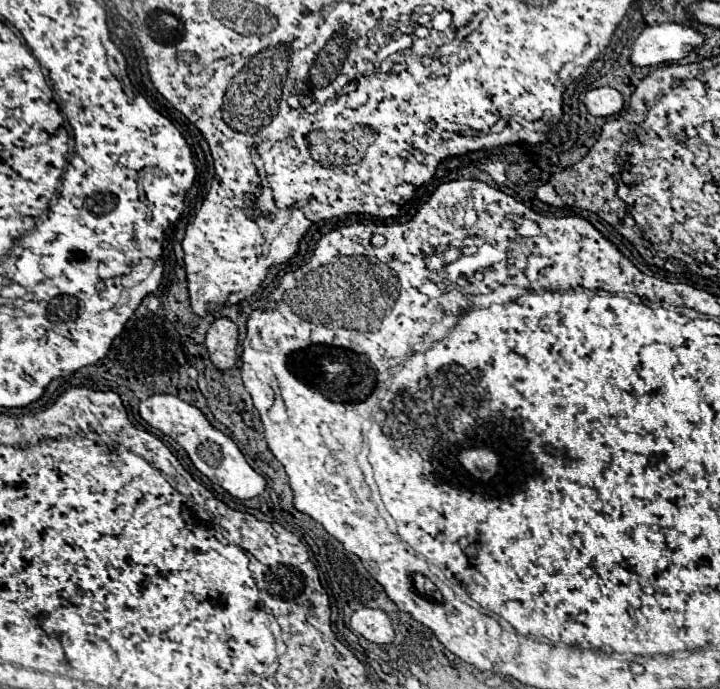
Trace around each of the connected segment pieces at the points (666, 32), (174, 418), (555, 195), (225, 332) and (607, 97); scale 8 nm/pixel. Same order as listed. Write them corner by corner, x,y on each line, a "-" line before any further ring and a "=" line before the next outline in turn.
666,22
642,30
642,34
634,42
630,60
636,66
658,66
666,62
678,62
702,44
704,34
694,26
=
154,394
140,402
140,416
152,428
158,428
166,436
174,438
188,452
192,464
204,476
208,476
212,482
216,482
224,490
228,490
232,496
236,496
240,500
254,498
254,496
262,494
262,490
266,488
266,480
258,472
252,470
252,466
246,462
246,458
242,456
236,442
232,438
228,438
224,432
220,432
218,428
214,428
196,406
192,406
172,394
=
548,182
536,190
536,198
538,198
538,200
542,200
544,204
548,204
548,206
562,208
560,190
556,190
556,186
548,186
=
216,320
206,332
206,348
208,356
218,370
228,370
236,366
236,346
238,346
238,326
228,320
=
604,86
604,88
590,90
584,98
584,104
586,104
588,112
594,116
612,116
612,114
618,114
622,110
624,98
618,90

